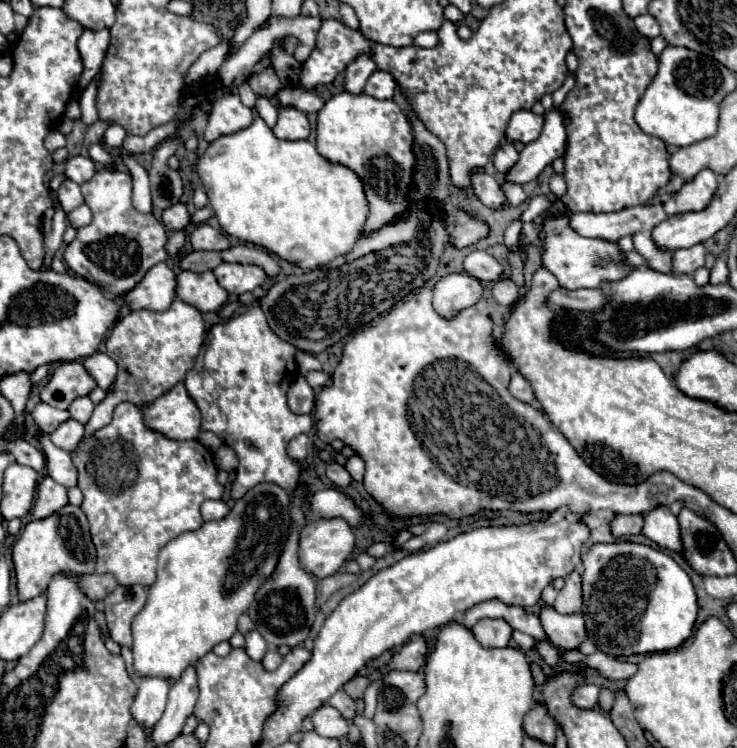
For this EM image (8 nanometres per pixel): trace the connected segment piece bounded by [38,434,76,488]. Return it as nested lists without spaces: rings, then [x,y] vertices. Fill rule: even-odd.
[[[40,434],[38,436],[42,446],[44,446],[44,454],[46,454],[46,468],[48,468],[48,476],[52,480],[56,480],[58,484],[66,486],[66,488],[72,488],[76,486],[76,466],[72,464],[72,456],[60,448],[56,448],[52,442],[50,442],[50,436],[48,434]]]

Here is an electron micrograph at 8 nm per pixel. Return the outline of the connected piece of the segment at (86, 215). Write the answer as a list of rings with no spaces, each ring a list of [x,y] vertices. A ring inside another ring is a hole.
[[[82,204],[76,210],[72,210],[70,214],[66,214],[66,218],[74,228],[82,228],[82,226],[86,226],[90,222],[90,208],[86,204]]]

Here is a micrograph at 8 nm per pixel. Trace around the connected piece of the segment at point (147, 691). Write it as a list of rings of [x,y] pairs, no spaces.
[[[144,678],[138,686],[138,694],[132,702],[130,714],[142,728],[154,728],[160,720],[166,700],[168,700],[170,682],[162,678]]]

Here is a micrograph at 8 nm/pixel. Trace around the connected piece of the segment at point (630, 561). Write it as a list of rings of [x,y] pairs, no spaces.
[[[634,542],[594,544],[584,556],[582,586],[586,634],[608,656],[666,652],[692,636],[698,612],[692,580],[662,550]]]

